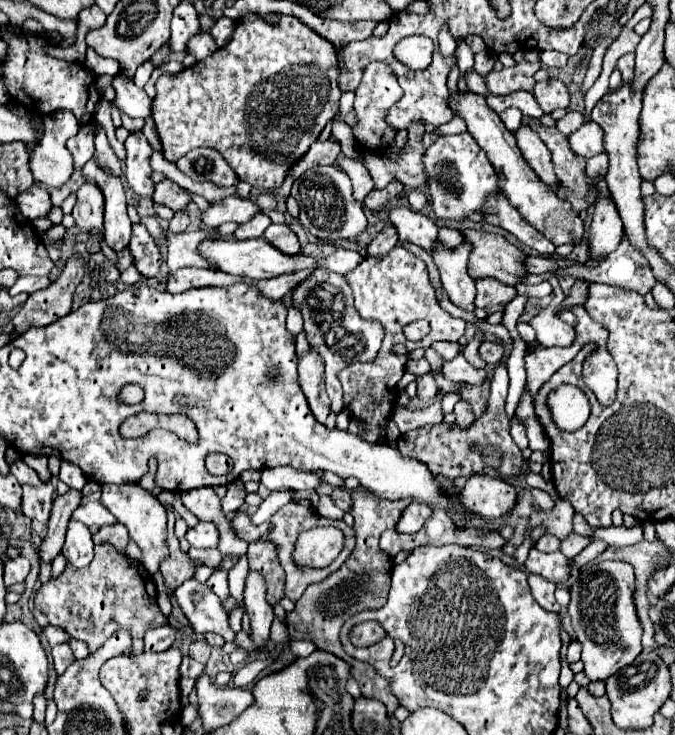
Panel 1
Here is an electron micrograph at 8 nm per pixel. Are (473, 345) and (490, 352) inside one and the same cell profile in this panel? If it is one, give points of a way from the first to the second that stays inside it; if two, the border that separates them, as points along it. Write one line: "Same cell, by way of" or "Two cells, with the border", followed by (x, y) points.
Two cells, with the border (482, 341), (479, 349), (479, 355), (480, 358), (484, 359), (488, 364)

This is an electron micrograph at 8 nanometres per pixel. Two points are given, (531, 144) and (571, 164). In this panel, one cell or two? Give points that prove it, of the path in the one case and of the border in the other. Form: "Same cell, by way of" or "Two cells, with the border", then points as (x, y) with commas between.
Two cells, with the border (530, 126), (549, 148), (554, 172), (557, 174), (559, 182), (559, 186), (555, 187), (555, 191)

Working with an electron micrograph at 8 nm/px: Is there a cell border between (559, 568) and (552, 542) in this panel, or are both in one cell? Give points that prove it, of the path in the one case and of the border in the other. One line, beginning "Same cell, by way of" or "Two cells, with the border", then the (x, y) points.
Two cells, with the border (534, 546), (543, 553), (559, 551)

